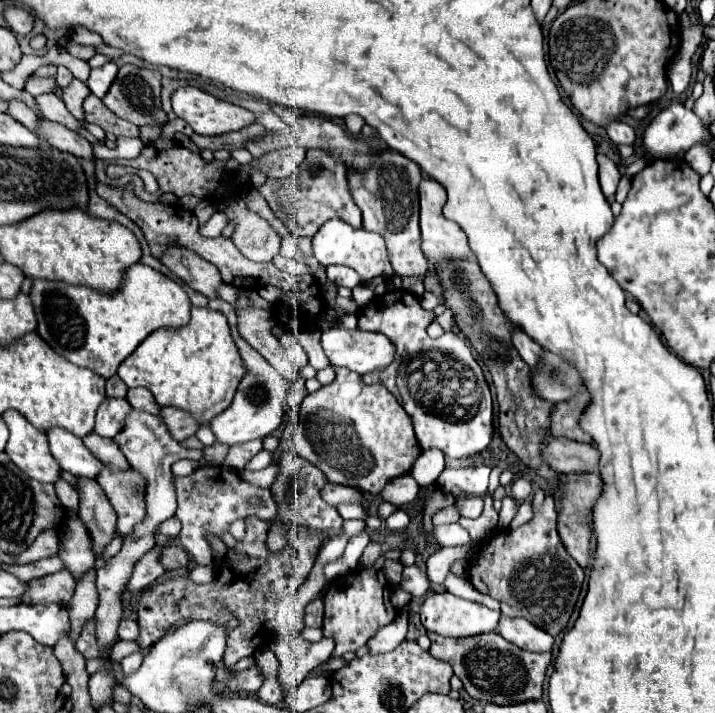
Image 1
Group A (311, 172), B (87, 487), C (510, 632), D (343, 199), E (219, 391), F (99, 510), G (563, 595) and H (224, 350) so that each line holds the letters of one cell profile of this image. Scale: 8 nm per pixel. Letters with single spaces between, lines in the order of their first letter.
A D
B F
C
E H
G

